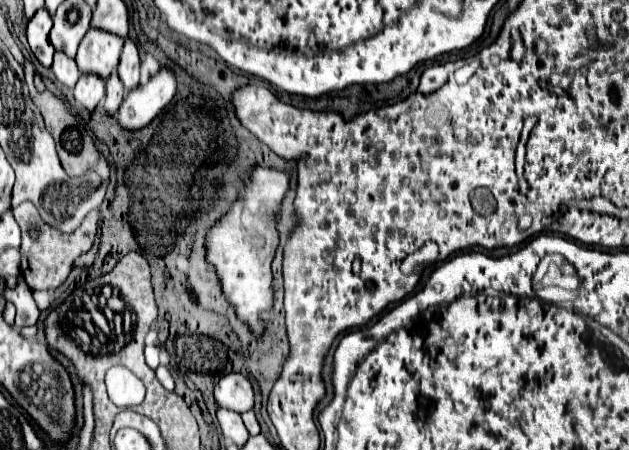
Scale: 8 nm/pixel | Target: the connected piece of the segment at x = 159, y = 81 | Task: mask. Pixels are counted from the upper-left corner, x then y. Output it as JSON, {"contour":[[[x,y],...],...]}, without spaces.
{"contour":[[[160,67],[160,71],[150,77],[146,85],[138,85],[126,93],[118,121],[124,129],[138,131],[146,127],[174,97],[176,93],[176,75],[170,67]]]}

